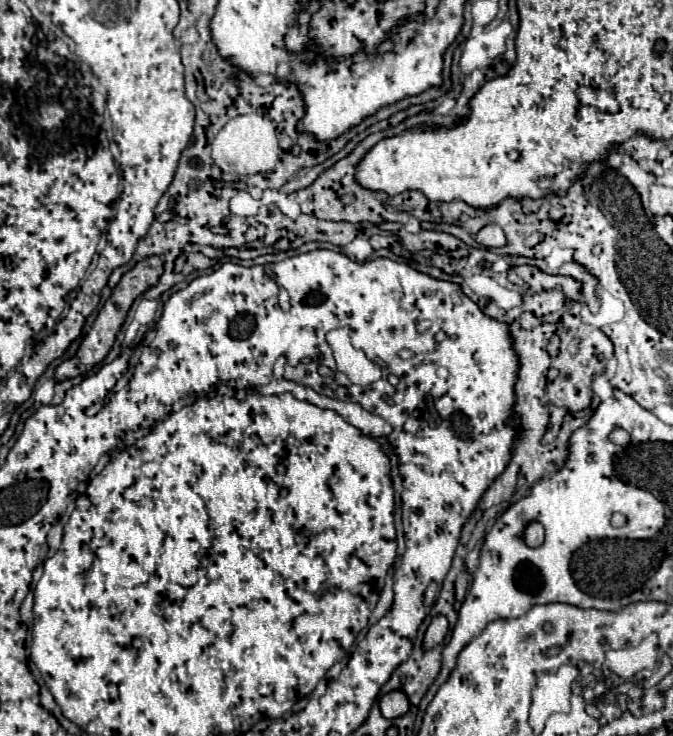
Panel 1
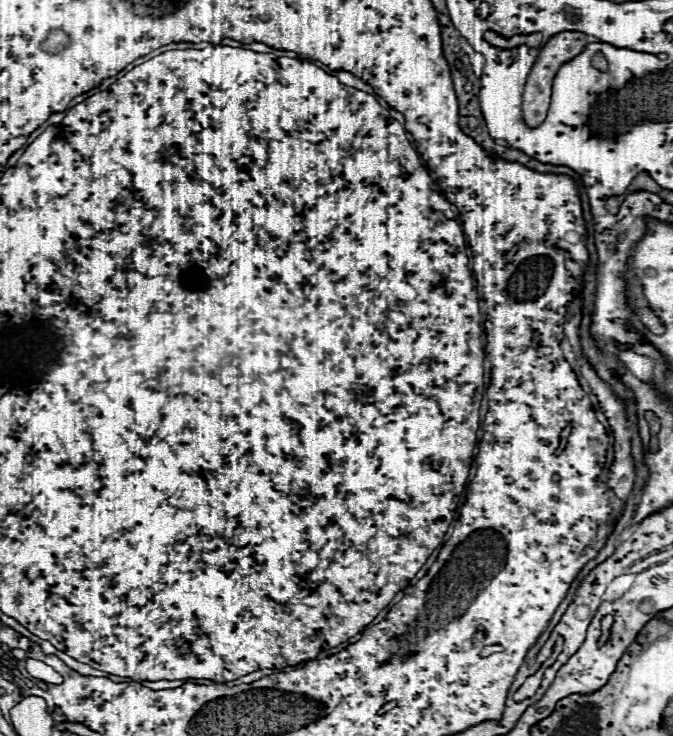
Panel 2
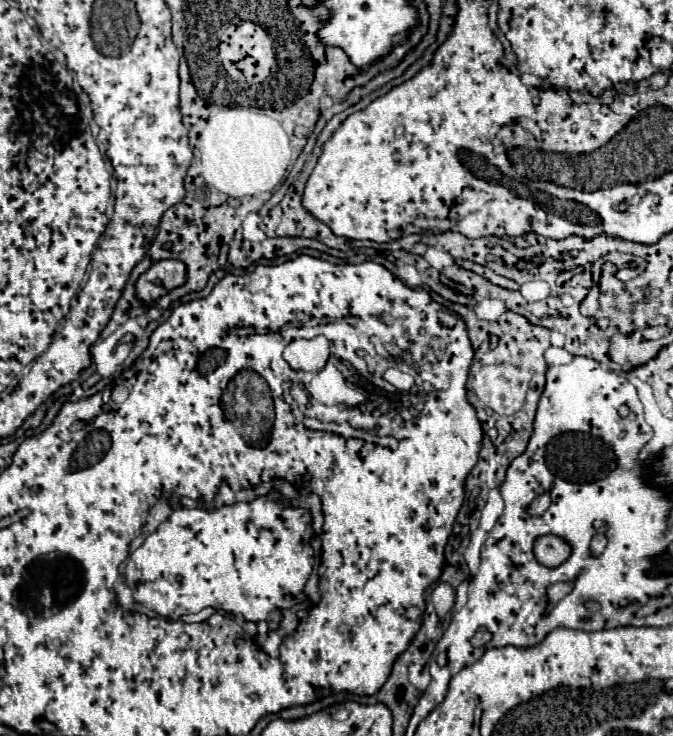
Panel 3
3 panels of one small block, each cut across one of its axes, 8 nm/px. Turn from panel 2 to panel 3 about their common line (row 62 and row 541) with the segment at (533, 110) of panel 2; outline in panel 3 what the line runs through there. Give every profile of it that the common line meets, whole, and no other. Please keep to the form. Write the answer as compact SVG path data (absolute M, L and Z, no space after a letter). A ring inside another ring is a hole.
M540 536L536 542L534 542L534 556L540 564L548 566L548 568L556 568L560 566L568 556L570 556L572 548L560 540L558 536Z

